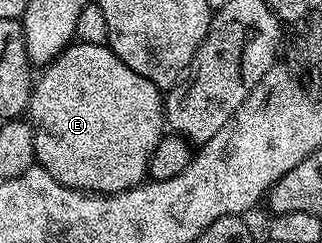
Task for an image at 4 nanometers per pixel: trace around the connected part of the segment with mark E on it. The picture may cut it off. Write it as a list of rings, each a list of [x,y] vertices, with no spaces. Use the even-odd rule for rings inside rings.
[[[73,43],[68,48],[63,49],[51,63],[43,66],[41,73],[44,74],[41,77],[39,74],[35,78],[32,97],[28,100],[26,110],[34,131],[36,165],[50,175],[54,175],[54,179],[58,179],[58,183],[71,189],[81,189],[84,193],[121,193],[127,189],[135,189],[137,185],[141,184],[148,177],[148,164],[150,163],[150,155],[154,155],[154,147],[158,147],[160,140],[166,136],[162,90],[154,83],[150,83],[150,79],[142,79],[142,75],[138,75],[138,71],[130,71],[130,67],[126,67],[126,63],[122,63],[122,59],[118,59],[118,55],[114,55],[107,45]]]

